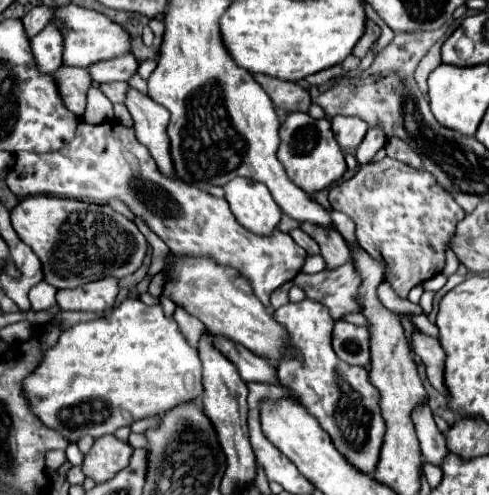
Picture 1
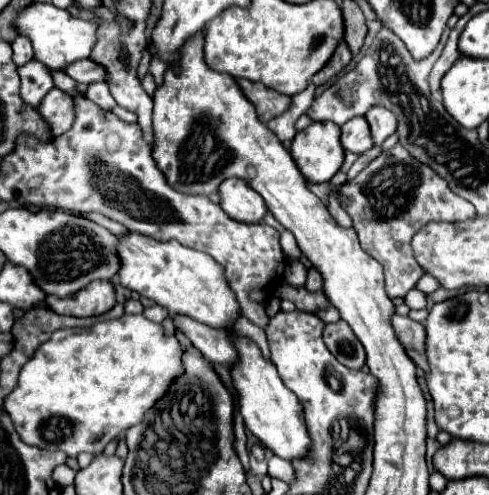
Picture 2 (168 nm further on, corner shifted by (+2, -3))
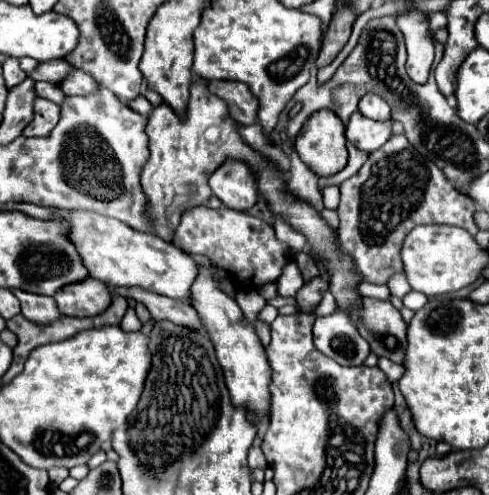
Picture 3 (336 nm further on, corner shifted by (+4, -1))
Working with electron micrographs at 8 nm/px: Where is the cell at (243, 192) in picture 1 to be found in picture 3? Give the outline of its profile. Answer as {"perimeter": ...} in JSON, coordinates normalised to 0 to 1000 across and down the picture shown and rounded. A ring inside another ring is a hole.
{"perimeter":[[[481,319],[460,323],[427,360],[436,392],[476,424],[509,424],[530,392],[513,339]]]}

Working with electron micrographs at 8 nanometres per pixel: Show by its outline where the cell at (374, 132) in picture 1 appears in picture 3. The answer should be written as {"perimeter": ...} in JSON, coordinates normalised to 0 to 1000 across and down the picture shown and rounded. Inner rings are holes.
{"perimeter":[[[742,194],[734,202],[734,226],[759,242],[796,242],[800,238],[800,218],[787,202],[779,202],[779,194]]]}

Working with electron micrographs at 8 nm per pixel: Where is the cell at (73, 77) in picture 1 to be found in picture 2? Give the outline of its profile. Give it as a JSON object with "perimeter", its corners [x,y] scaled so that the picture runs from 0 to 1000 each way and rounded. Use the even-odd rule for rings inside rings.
{"perimeter":[[[104,178],[96,198],[88,198],[80,210],[80,230],[104,251],[104,271],[121,275],[137,267],[153,246],[153,206],[137,186]]]}

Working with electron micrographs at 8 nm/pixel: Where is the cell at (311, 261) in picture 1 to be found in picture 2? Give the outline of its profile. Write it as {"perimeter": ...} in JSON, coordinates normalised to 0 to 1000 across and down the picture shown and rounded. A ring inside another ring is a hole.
{"perimeter":[[[591,529],[583,545],[583,570],[599,578],[620,578],[628,566],[628,541],[616,529]]]}

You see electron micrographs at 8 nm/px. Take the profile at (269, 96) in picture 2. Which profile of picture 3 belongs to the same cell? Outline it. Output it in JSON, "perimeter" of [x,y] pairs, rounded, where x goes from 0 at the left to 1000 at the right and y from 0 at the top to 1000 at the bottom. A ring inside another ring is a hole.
{"perimeter":[[[444,162],[427,166],[427,186],[460,202],[472,238],[485,251],[509,255],[526,246],[526,198],[509,186],[509,178],[493,166],[468,166],[468,162]]]}

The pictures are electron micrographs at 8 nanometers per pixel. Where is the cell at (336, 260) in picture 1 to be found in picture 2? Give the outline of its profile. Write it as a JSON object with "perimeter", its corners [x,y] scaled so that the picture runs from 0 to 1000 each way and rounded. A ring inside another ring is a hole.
{"perimeter":[[[632,541],[632,558],[628,558],[628,570],[624,570],[624,582],[644,590],[644,586],[656,586],[661,582],[661,558],[652,554],[652,545],[644,541]]]}

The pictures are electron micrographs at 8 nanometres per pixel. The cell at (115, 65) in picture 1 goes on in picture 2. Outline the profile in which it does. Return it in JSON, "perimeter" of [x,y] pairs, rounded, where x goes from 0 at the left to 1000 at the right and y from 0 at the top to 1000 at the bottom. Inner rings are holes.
{"perimeter":[[[182,117],[178,121],[162,121],[162,125],[149,125],[145,133],[133,137],[133,145],[157,162],[157,166],[170,166],[170,170],[186,170],[186,166],[215,166],[215,149],[219,141],[211,141],[198,125],[186,125]]]}

